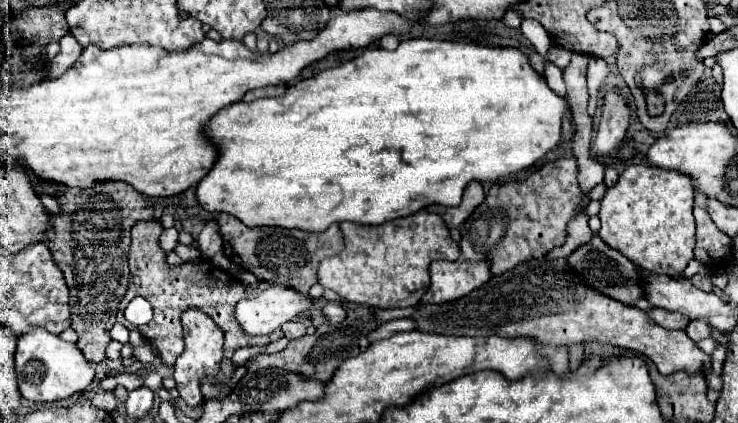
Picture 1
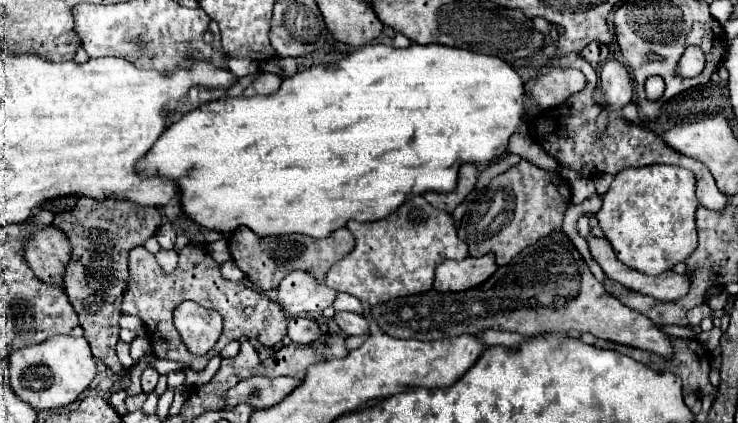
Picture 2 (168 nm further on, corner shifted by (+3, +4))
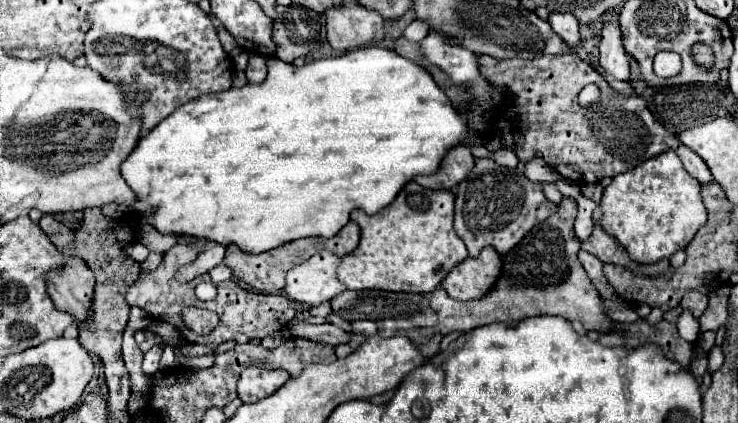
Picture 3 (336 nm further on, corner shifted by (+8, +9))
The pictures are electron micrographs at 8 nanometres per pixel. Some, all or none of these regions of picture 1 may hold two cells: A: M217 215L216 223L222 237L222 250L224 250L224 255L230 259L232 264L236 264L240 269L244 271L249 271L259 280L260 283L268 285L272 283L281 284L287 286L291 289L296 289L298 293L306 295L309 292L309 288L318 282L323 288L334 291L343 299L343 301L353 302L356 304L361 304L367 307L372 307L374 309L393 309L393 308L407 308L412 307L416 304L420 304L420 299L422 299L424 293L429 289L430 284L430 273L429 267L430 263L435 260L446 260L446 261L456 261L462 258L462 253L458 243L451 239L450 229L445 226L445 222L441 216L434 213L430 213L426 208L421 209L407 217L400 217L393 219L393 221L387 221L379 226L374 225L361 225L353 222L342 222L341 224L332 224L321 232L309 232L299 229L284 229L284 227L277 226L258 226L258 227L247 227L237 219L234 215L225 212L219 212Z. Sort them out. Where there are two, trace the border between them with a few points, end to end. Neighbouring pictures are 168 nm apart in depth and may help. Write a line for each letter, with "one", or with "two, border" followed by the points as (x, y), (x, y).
A: two, border (339, 224), (342, 249), (325, 256), (318, 263), (315, 273), (318, 281)

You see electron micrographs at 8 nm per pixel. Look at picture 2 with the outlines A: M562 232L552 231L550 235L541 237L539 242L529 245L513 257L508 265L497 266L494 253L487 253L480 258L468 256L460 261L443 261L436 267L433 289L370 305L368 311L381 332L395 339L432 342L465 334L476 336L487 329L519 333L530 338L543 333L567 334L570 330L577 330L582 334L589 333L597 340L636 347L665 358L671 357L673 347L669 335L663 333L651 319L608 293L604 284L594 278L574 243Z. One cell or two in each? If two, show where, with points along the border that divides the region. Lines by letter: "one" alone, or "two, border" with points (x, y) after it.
A: two, border (498, 266), (482, 284), (469, 289), (441, 292), (433, 287)

